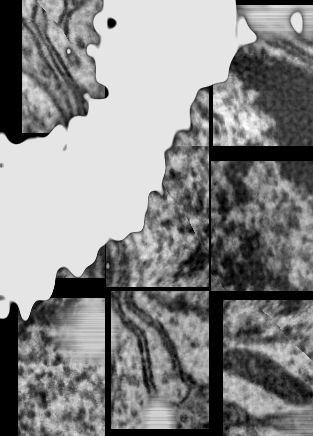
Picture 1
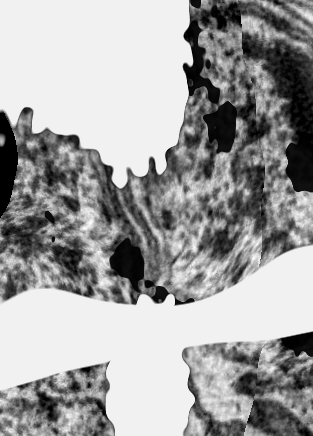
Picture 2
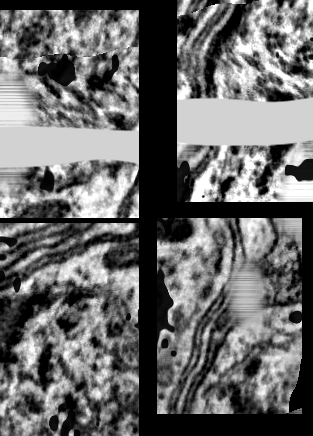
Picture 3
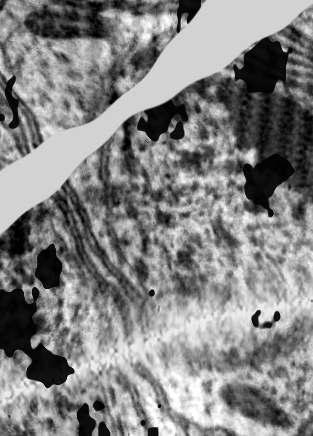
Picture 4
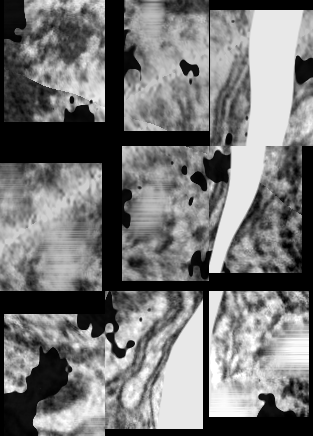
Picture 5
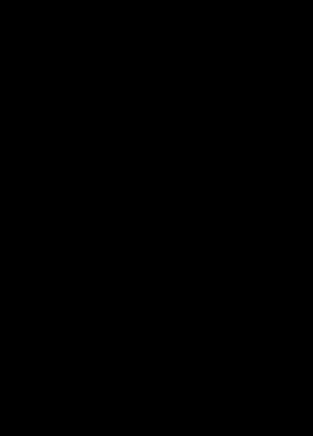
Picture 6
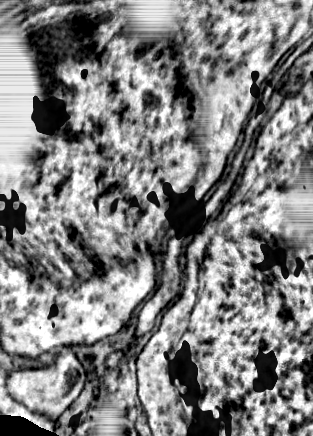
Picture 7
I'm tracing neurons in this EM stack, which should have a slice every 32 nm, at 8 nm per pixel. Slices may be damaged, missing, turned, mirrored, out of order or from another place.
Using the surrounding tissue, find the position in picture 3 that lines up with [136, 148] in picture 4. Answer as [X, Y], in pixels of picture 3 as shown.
[108, 360]

